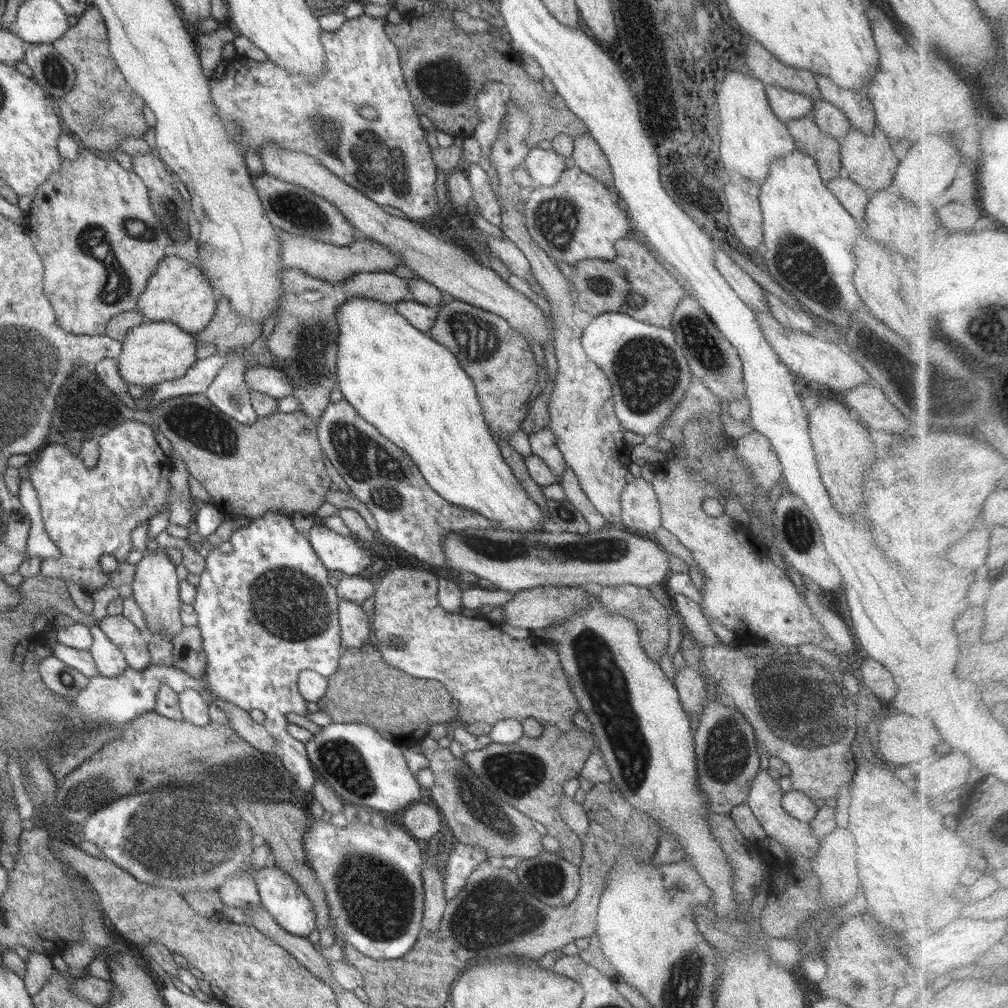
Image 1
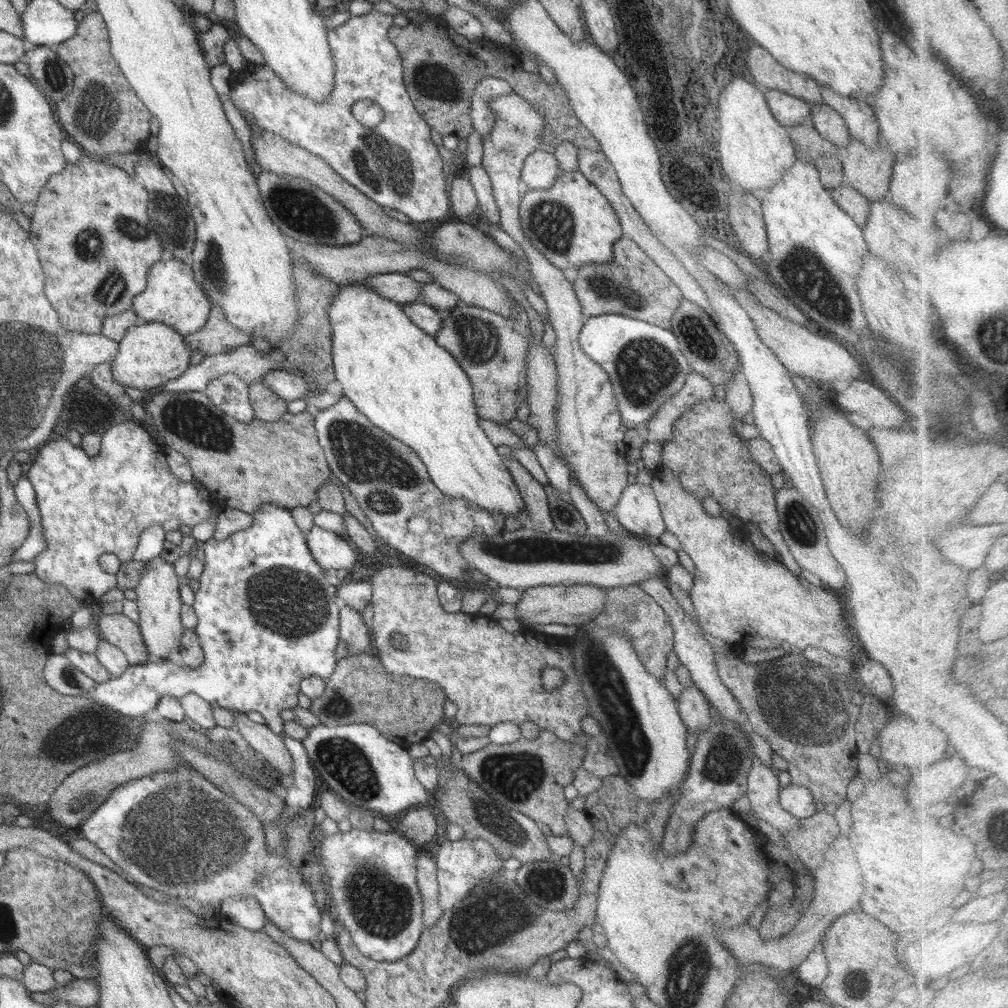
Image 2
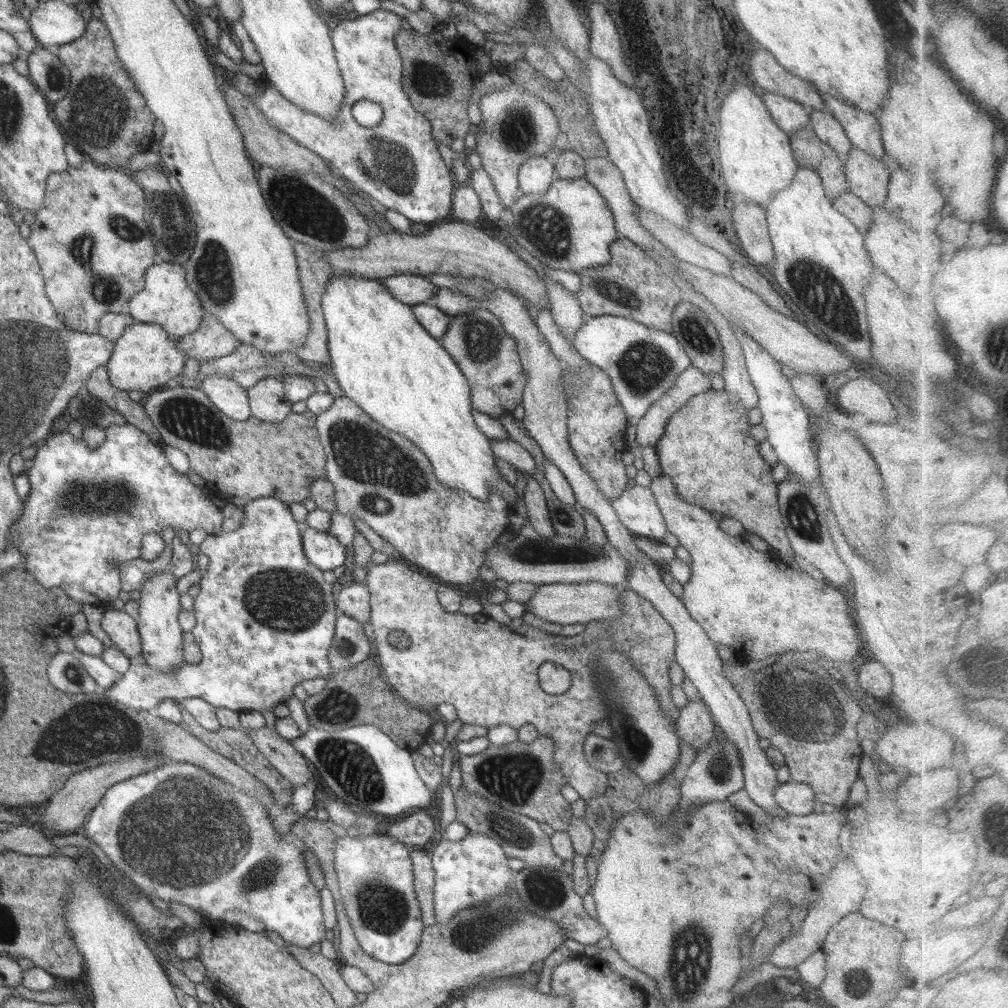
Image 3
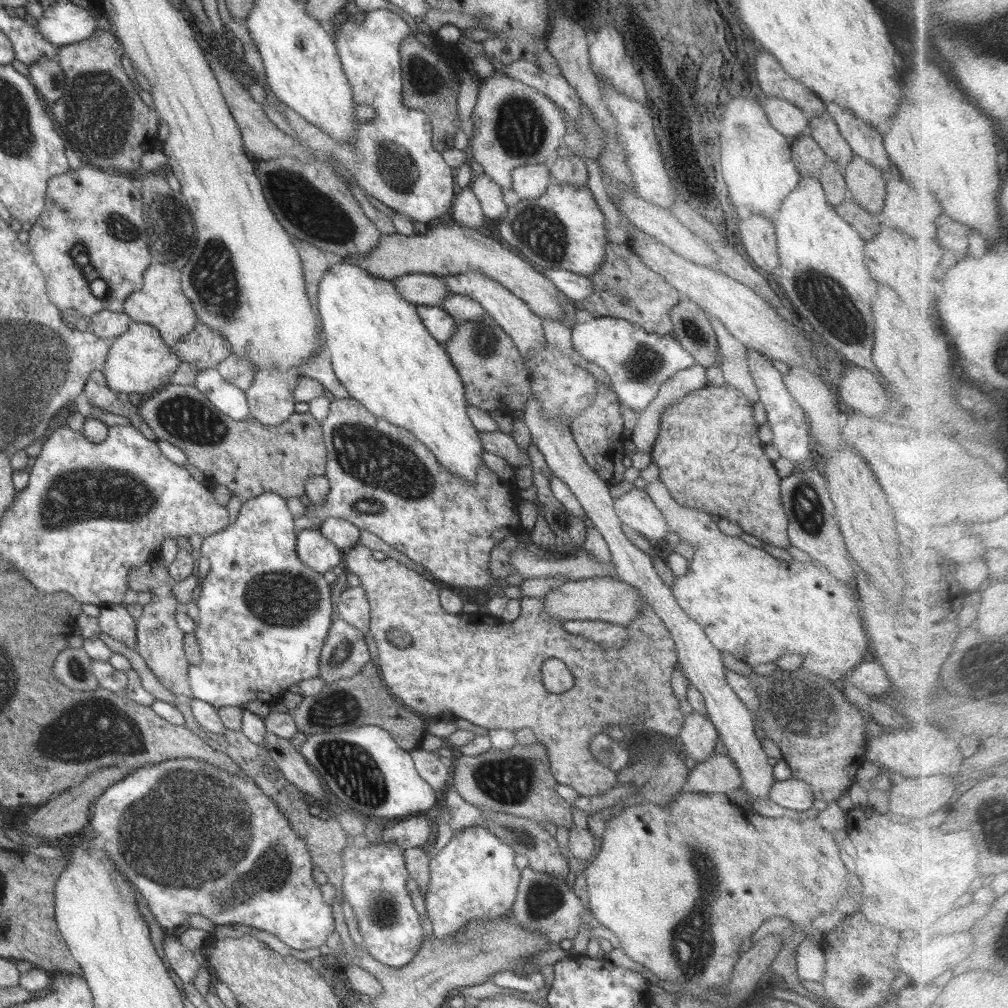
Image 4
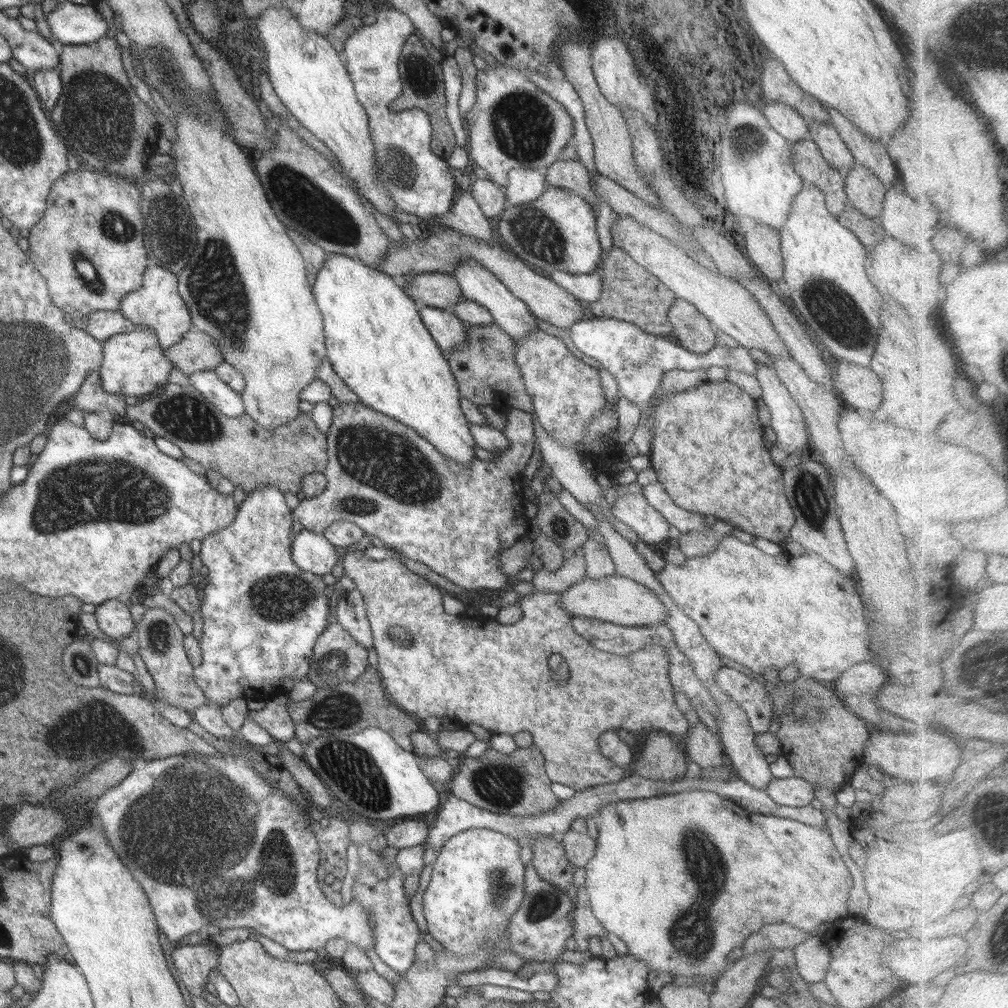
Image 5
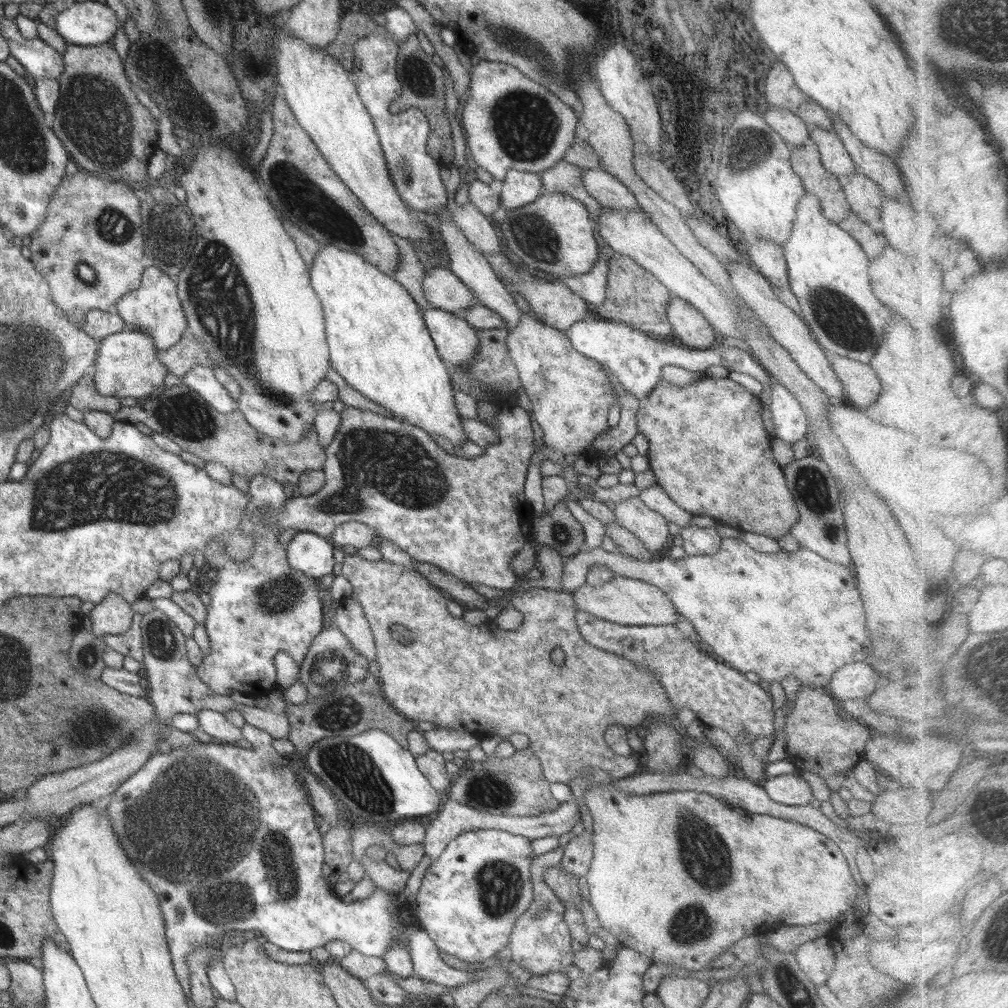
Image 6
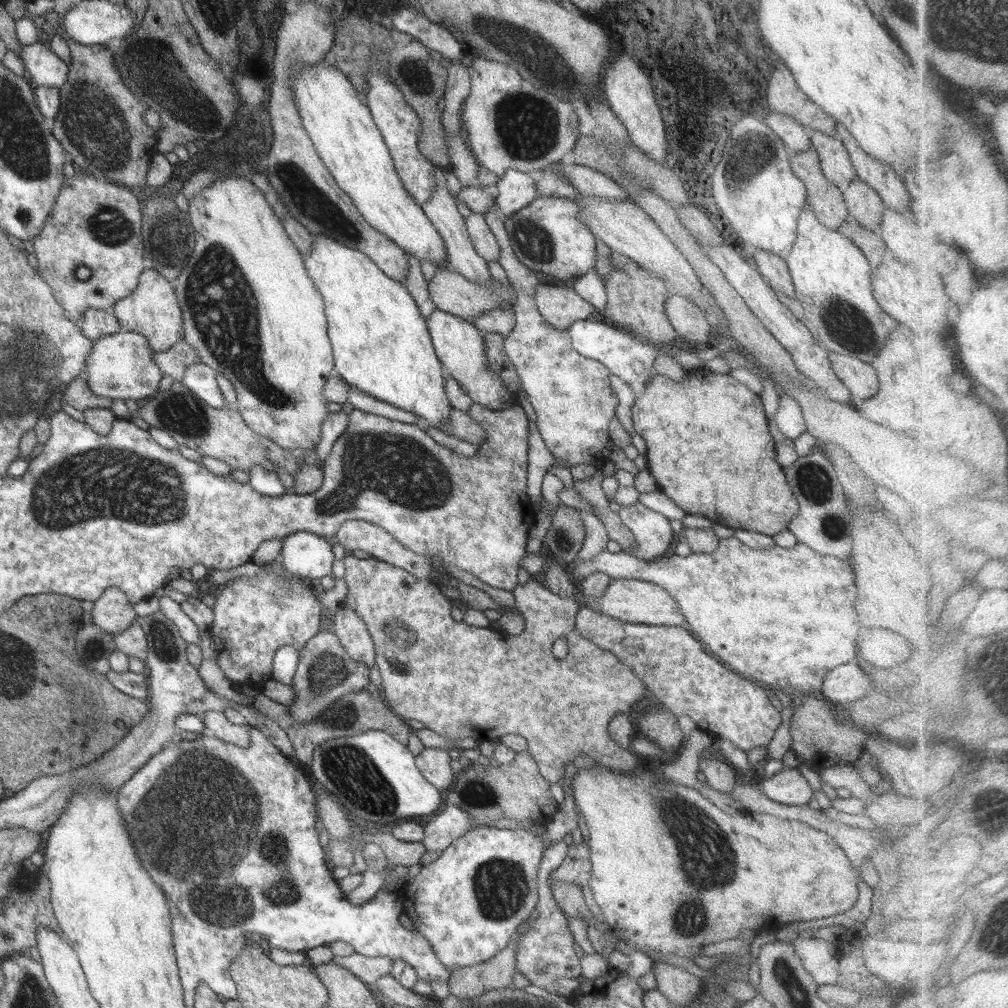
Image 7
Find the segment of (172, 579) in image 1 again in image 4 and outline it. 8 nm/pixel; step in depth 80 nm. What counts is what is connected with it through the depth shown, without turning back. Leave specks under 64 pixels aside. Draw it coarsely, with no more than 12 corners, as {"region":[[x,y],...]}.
{"region":[[170,592],[143,606],[135,650],[186,702],[189,660]]}

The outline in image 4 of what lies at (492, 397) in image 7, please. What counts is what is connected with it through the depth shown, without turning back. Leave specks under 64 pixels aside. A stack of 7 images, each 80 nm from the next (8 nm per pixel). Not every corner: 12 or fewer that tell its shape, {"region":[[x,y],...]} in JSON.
{"region":[[417,305],[427,331],[442,344],[460,323],[442,307]]}

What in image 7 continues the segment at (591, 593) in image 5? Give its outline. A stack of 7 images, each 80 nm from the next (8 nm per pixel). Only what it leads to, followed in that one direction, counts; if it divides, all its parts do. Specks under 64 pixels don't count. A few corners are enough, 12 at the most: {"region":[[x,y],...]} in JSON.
{"region":[[614,579],[600,614],[688,628],[678,602],[650,582]]}

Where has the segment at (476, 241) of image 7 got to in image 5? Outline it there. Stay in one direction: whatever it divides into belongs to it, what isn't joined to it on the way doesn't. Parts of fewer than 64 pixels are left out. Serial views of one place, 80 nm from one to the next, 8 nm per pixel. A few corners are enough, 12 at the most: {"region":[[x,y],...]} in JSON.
{"region":[[459,191],[444,226],[492,245],[492,226],[469,191]]}

